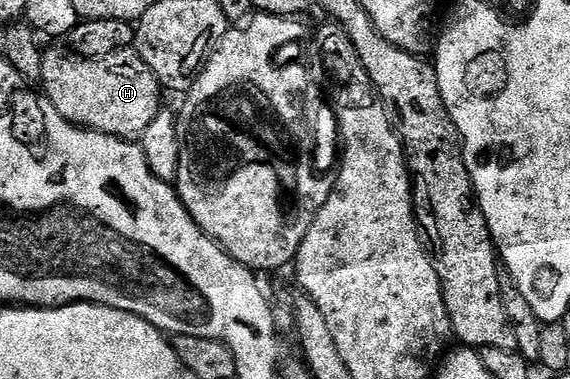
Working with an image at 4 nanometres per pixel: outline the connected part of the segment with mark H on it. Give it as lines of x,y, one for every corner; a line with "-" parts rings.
67,48
64,50
44,49
41,64
41,90
51,101
53,108
57,108
57,112
61,112
61,116
65,116
65,120
69,120
74,126
82,126
85,130
96,130
114,138
142,139
145,128
153,124
153,120
159,115
161,109
160,84
153,76
151,69
139,59
134,49
118,50
109,56
96,58
73,56
72,51

